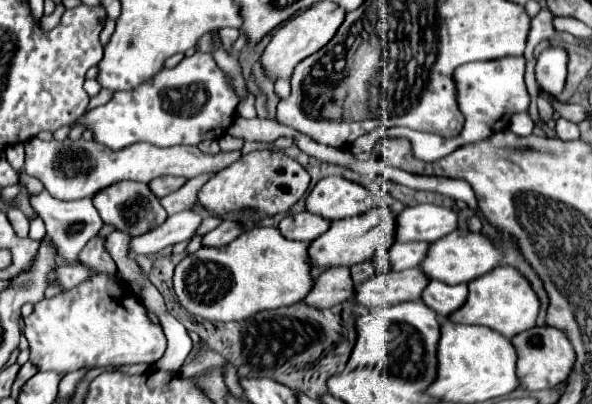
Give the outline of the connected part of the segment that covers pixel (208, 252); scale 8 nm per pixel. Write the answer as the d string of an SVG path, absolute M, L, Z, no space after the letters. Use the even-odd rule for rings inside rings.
M277 228L243 232L223 248L199 248L175 268L175 294L185 310L207 320L245 320L257 312L301 302L313 288L309 242L287 240Z

